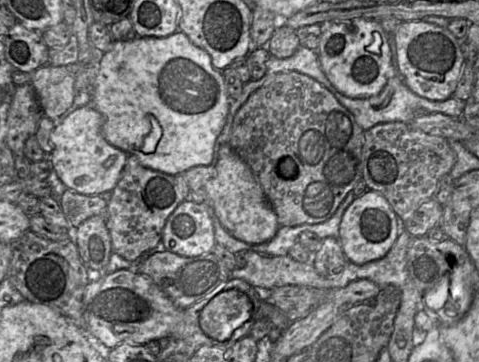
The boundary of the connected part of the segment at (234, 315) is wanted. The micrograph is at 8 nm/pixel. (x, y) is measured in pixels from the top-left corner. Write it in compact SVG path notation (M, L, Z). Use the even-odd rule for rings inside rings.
M229 289L216 295L200 312L199 323L202 330L211 338L219 341L231 338L237 328L249 320L253 302L243 291Z

